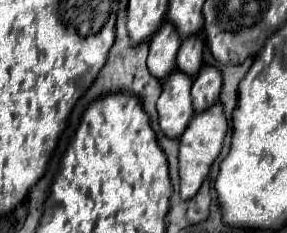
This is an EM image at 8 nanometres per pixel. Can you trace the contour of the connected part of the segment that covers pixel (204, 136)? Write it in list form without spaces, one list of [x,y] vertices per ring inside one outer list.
[[[217,103],[213,111],[205,111],[205,115],[195,115],[193,123],[189,123],[185,135],[181,135],[181,149],[179,149],[179,177],[181,177],[181,197],[191,199],[203,185],[205,177],[217,155],[223,149],[223,139],[227,133],[227,119],[223,113],[223,105]]]

